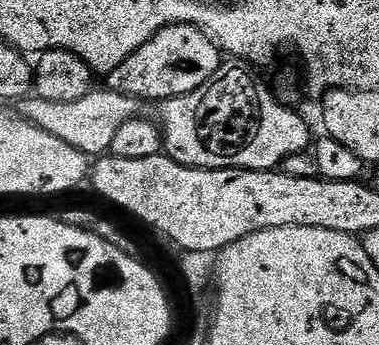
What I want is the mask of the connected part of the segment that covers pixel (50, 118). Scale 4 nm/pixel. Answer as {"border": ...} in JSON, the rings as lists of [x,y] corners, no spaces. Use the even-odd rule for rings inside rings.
{"border":[[[108,87],[94,88],[92,93],[83,95],[83,99],[75,99],[75,103],[51,103],[51,99],[43,99],[30,95],[20,102],[19,115],[30,121],[35,127],[47,131],[47,135],[55,135],[55,139],[63,139],[71,147],[86,155],[105,155],[112,150],[115,134],[123,123],[134,120],[143,108],[142,102],[126,93],[120,93]]]}

